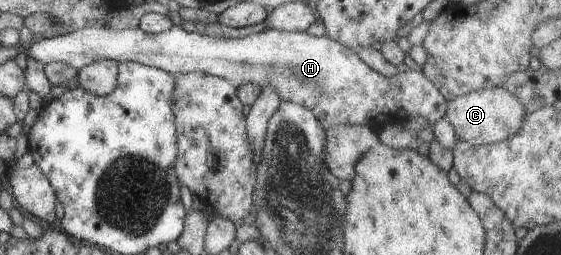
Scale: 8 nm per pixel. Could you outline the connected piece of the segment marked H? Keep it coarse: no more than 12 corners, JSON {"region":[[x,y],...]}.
{"region":[[80,28],[17,59],[132,61],[270,85],[323,129],[375,131],[447,101],[329,36]]}

